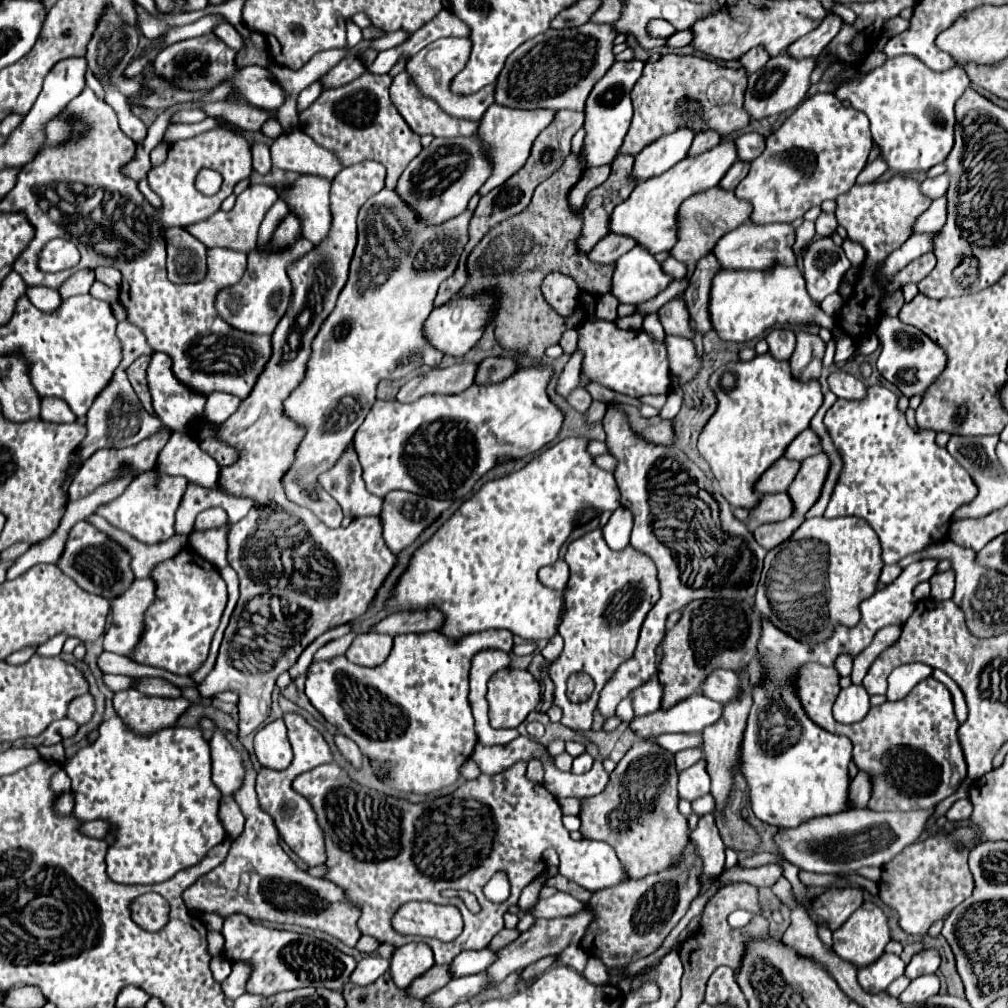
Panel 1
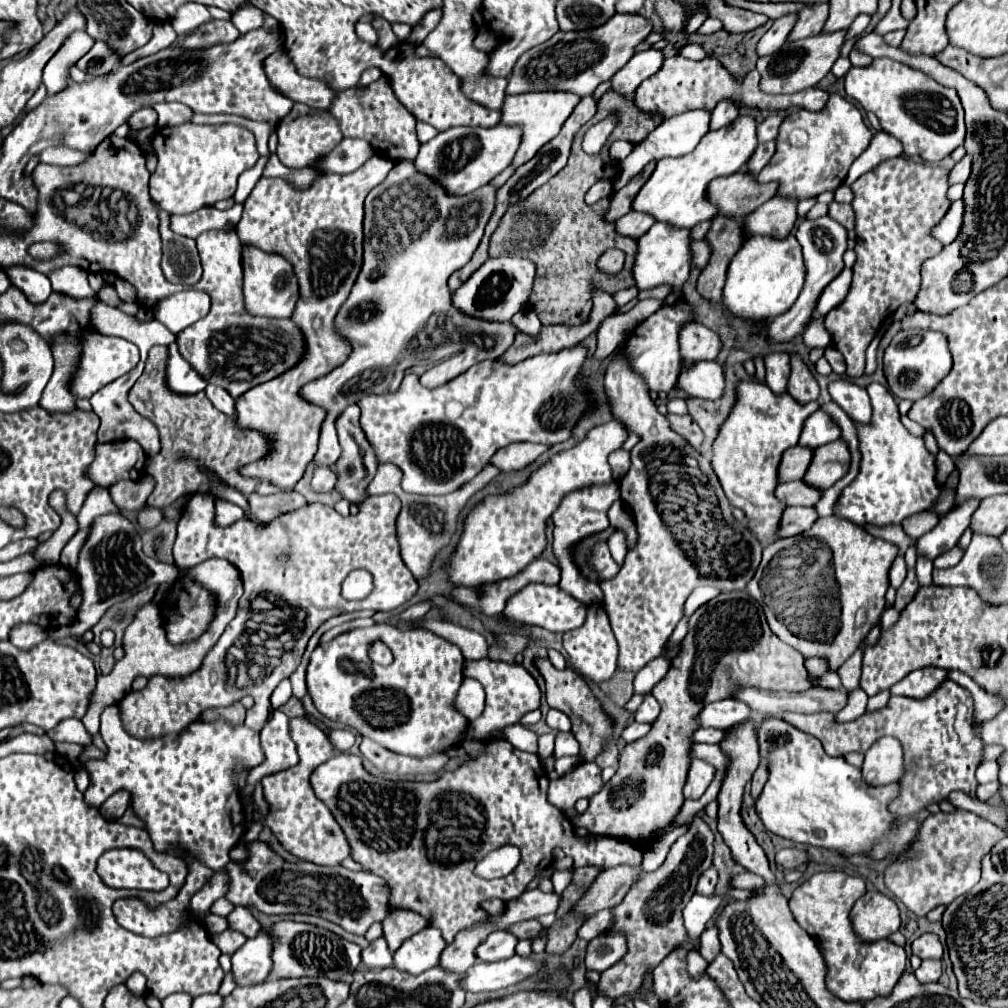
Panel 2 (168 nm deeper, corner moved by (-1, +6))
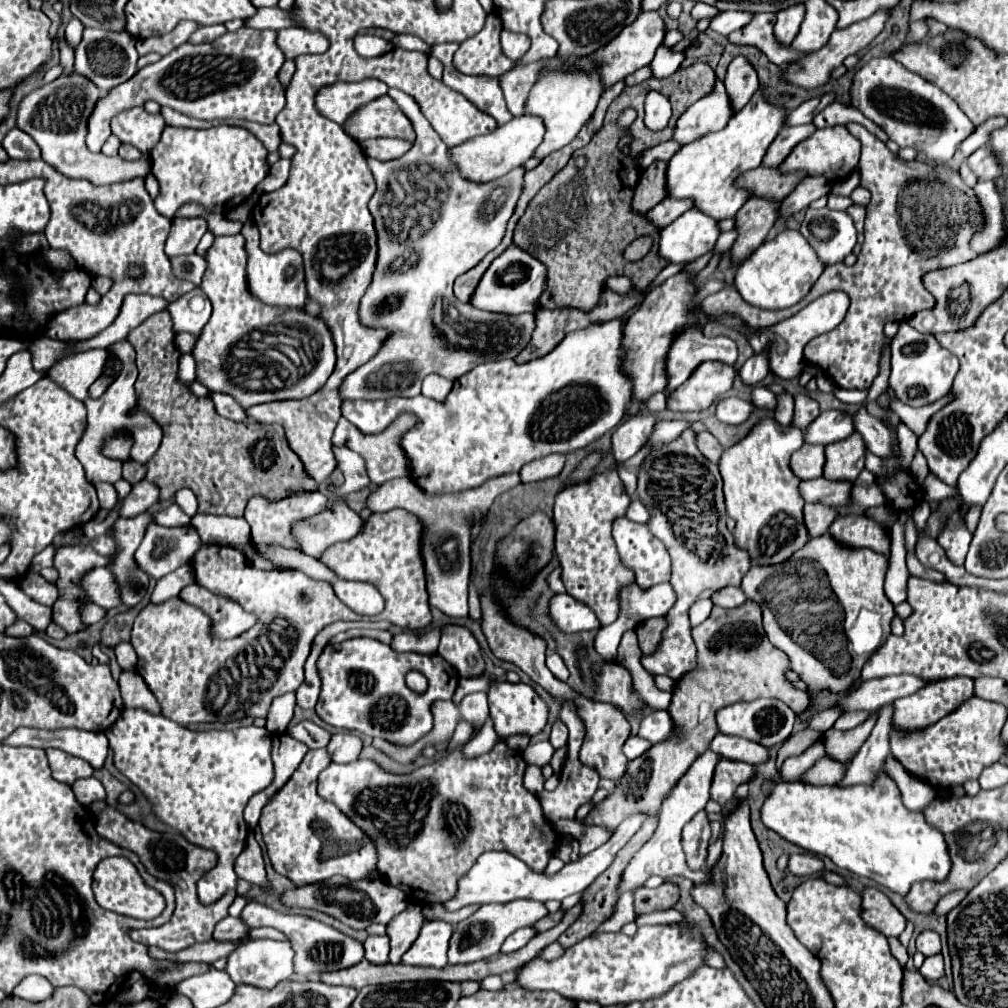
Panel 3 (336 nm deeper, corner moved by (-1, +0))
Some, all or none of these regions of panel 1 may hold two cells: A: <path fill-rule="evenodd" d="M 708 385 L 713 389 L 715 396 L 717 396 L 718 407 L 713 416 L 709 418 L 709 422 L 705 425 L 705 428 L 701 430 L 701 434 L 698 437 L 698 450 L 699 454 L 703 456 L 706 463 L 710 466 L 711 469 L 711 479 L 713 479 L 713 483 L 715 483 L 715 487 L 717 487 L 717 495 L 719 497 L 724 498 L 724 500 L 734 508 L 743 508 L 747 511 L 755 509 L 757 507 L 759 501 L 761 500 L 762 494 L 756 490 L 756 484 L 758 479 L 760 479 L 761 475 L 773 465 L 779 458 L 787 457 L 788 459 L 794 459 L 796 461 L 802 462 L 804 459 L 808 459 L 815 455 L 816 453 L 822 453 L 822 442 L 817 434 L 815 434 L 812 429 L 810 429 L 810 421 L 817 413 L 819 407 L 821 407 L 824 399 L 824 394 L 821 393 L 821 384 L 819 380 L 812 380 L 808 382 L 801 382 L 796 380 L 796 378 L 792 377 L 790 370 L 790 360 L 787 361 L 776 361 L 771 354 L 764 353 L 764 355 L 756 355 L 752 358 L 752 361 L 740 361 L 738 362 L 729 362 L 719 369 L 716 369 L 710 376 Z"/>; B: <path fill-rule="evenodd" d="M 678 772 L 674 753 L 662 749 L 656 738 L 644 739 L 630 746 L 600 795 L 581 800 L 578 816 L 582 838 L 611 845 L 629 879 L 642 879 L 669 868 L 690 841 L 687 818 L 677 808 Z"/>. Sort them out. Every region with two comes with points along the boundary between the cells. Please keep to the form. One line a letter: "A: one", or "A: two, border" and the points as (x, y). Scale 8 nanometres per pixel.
A: two, border (809, 428), (805, 428), (786, 447), (784, 455)
B: one

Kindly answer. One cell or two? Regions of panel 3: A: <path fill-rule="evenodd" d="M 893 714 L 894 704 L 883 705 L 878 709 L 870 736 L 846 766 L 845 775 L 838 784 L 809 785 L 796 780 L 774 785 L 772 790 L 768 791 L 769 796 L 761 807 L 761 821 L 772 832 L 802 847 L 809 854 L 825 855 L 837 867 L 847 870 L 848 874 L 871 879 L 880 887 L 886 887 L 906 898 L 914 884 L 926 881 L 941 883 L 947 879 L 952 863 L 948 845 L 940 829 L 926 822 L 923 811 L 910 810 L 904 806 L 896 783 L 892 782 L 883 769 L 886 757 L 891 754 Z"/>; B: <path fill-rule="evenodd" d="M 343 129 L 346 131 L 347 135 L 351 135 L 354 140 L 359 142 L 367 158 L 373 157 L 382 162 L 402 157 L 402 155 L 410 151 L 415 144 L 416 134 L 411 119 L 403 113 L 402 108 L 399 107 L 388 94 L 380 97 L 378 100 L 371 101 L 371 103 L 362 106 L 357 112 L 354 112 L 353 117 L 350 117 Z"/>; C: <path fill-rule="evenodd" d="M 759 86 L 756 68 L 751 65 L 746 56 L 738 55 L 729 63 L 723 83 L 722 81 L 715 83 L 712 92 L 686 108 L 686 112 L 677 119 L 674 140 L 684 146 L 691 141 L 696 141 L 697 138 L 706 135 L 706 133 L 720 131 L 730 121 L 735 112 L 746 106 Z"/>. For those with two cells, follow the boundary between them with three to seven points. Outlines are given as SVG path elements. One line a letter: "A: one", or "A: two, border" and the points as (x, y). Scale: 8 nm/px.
A: two, border (884, 773), (880, 772), (868, 783), (852, 784), (849, 786), (836, 785)
B: two, border (414, 140), (400, 137), (372, 137), (365, 138), (359, 142)
C: two, border (723, 82), (729, 97), (734, 112)

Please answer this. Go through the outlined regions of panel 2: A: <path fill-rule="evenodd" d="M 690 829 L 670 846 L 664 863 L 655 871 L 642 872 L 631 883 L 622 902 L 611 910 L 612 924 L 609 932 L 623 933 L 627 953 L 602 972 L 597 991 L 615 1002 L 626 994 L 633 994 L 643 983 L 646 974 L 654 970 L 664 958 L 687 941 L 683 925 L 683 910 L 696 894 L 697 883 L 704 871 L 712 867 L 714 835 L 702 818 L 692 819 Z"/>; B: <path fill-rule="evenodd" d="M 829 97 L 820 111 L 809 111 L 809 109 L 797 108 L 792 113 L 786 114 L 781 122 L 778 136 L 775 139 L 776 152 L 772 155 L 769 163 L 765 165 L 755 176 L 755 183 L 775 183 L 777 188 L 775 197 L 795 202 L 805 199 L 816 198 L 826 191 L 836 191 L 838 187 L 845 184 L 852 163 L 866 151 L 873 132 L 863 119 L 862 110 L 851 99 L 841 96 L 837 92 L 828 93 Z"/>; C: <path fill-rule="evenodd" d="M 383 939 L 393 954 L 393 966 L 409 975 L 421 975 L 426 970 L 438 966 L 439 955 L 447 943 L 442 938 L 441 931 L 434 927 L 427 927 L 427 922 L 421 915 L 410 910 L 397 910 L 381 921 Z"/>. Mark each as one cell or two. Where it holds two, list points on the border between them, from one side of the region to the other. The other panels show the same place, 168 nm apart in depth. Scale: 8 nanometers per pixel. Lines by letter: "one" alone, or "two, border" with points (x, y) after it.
A: one
B: one
C: two, border (426, 927), (410, 935), (393, 954)

